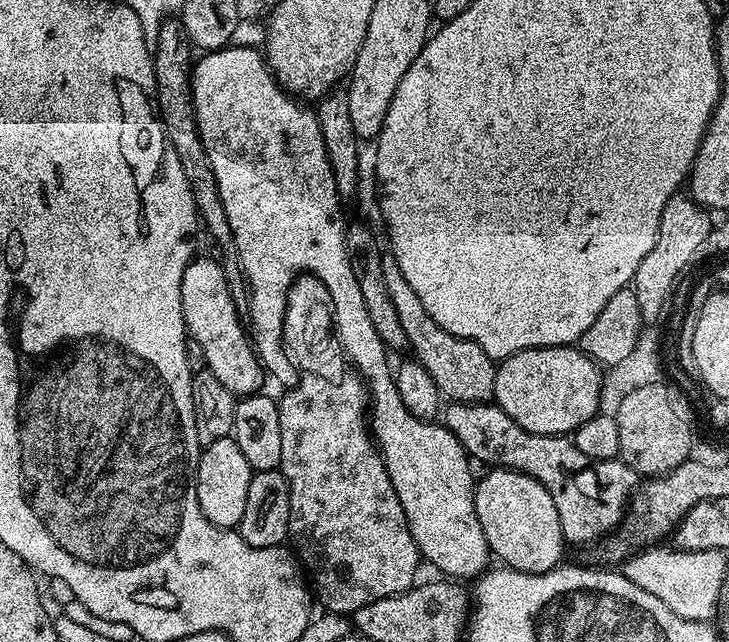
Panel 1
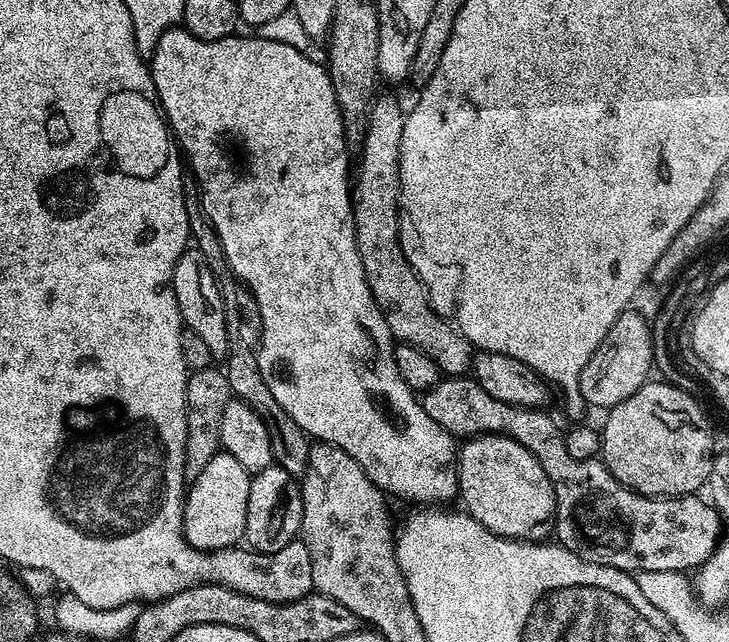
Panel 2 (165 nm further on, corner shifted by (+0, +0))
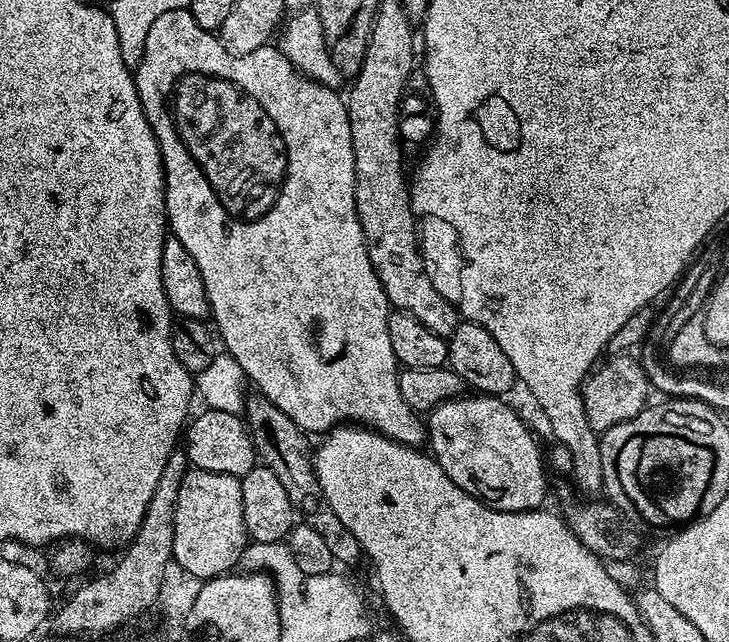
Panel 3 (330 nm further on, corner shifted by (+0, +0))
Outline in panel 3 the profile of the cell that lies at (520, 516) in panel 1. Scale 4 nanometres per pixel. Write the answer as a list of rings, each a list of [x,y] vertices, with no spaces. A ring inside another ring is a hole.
[[[461,394],[454,400],[442,402],[426,416],[426,444],[431,455],[440,463],[442,470],[466,494],[476,497],[489,508],[504,512],[504,456],[541,456],[542,448],[536,445],[524,420],[508,405],[507,399],[483,394]]]

